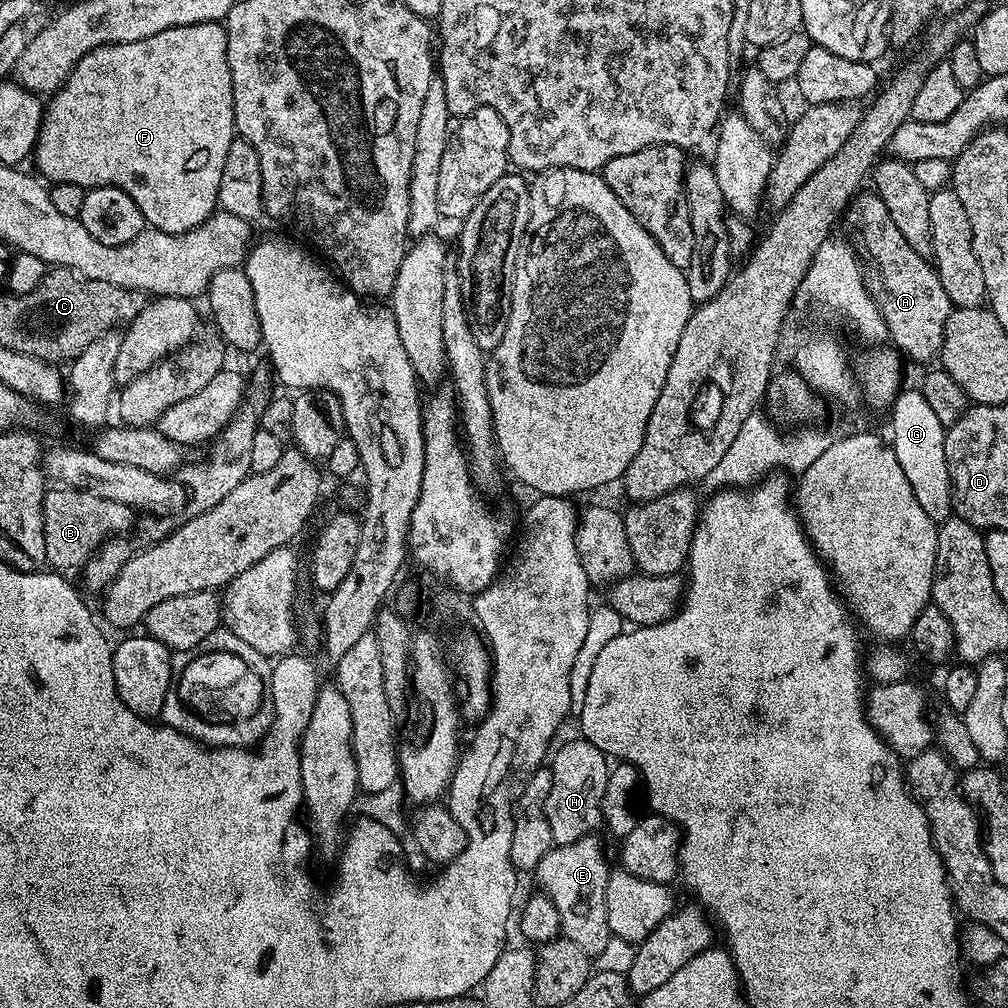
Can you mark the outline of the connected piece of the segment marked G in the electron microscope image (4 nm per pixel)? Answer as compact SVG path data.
M902 390L896 396L890 409L892 415L892 436L890 443L898 458L898 466L906 473L910 482L910 490L914 490L914 498L918 498L922 510L930 514L930 518L939 526L952 515L952 483L946 466L946 442L944 433L946 427L934 414L933 407L920 390L908 392Z

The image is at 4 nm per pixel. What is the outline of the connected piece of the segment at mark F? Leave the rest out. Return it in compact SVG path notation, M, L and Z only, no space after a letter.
M203 20L201 24L178 26L162 30L162 34L154 34L150 38L142 38L138 42L122 42L107 44L90 50L74 66L68 75L67 82L54 93L43 109L43 120L34 149L35 171L45 181L52 184L73 184L90 188L121 188L138 206L144 215L144 223L148 228L157 228L166 234L182 234L206 222L218 208L218 186L222 182L222 166L226 166L226 158L230 154L230 146L237 139L236 115L234 114L234 94L230 78L230 62L228 61L228 30L223 23L214 20Z

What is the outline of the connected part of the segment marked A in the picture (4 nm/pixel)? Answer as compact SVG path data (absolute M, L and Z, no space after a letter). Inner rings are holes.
M861 191L851 210L853 236L850 236L850 243L863 265L866 290L886 322L888 340L907 359L909 356L920 364L935 361L940 354L946 318L950 318L954 305L946 294L946 286L942 286L938 278L933 261L918 254L918 250L902 238L890 218L890 210L886 210L886 202L882 202L875 191Z

